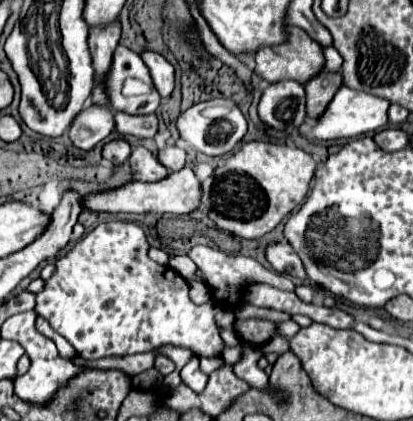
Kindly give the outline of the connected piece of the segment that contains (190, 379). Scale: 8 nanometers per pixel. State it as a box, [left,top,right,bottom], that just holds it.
[180,358,208,392]

